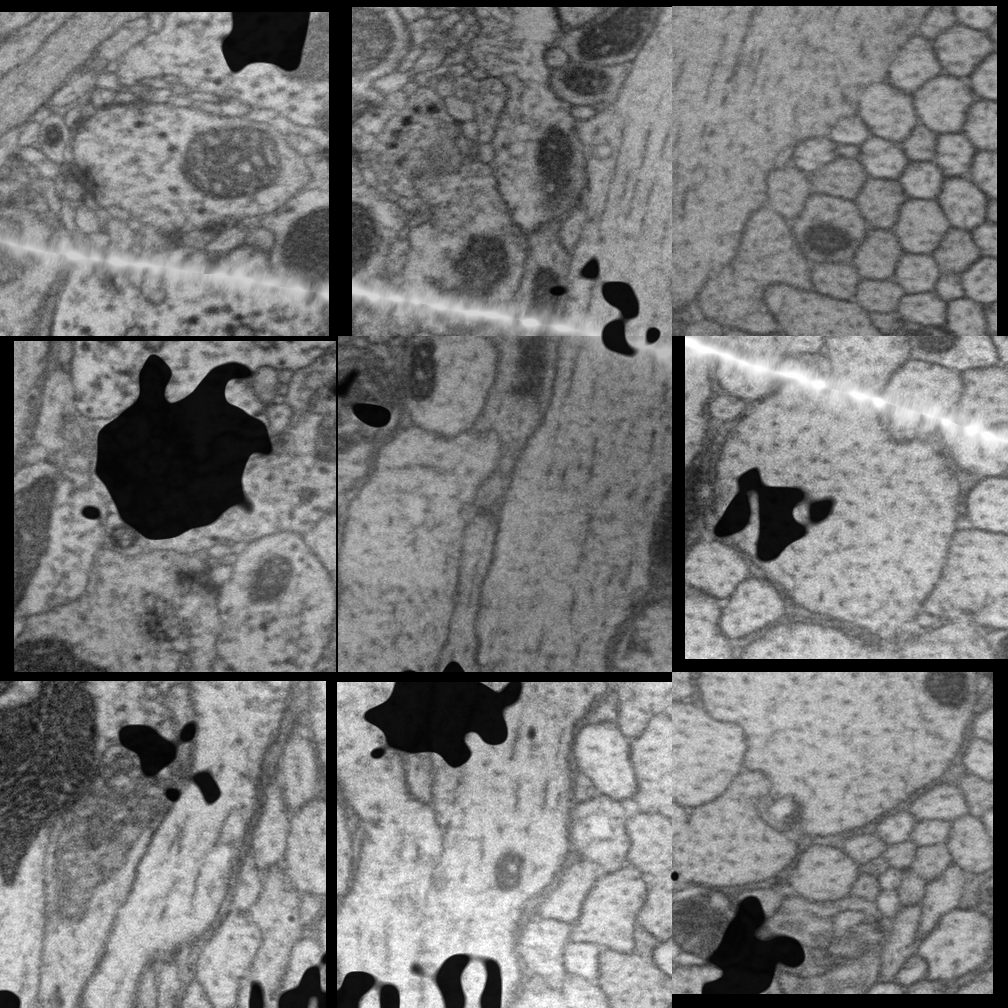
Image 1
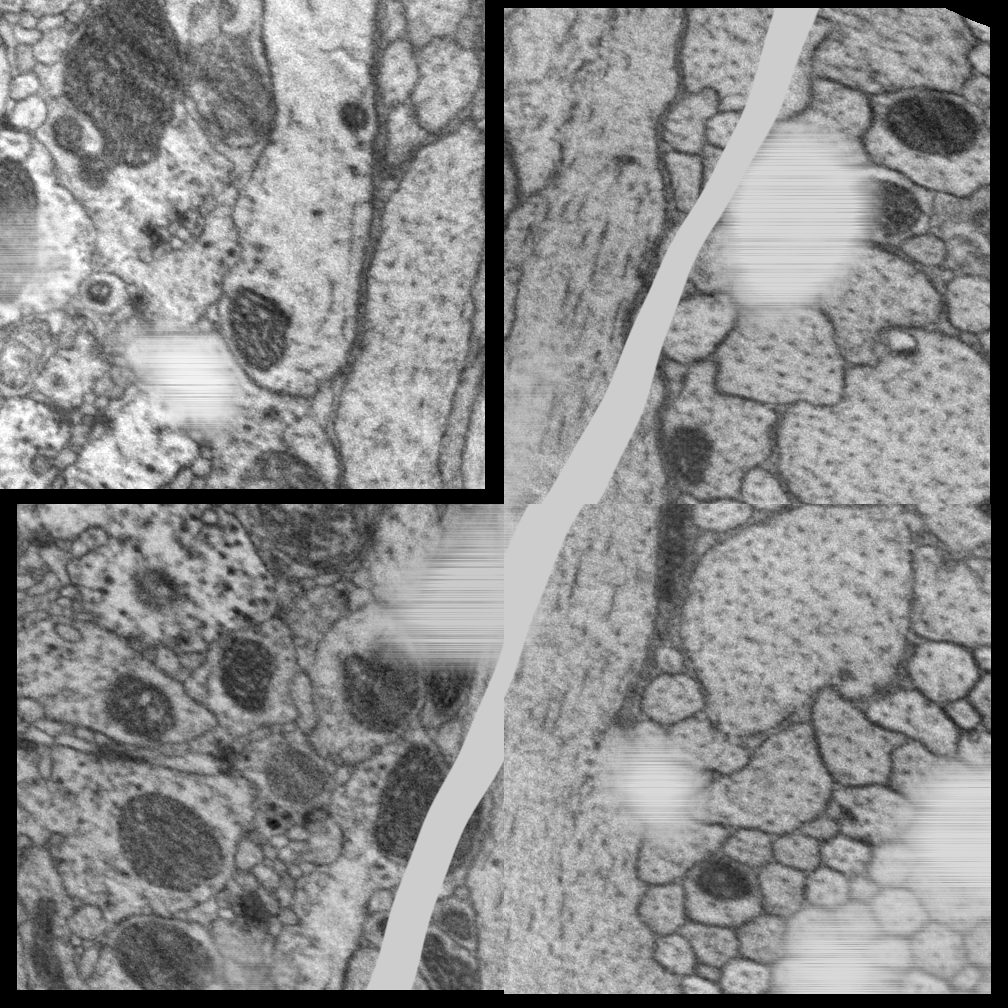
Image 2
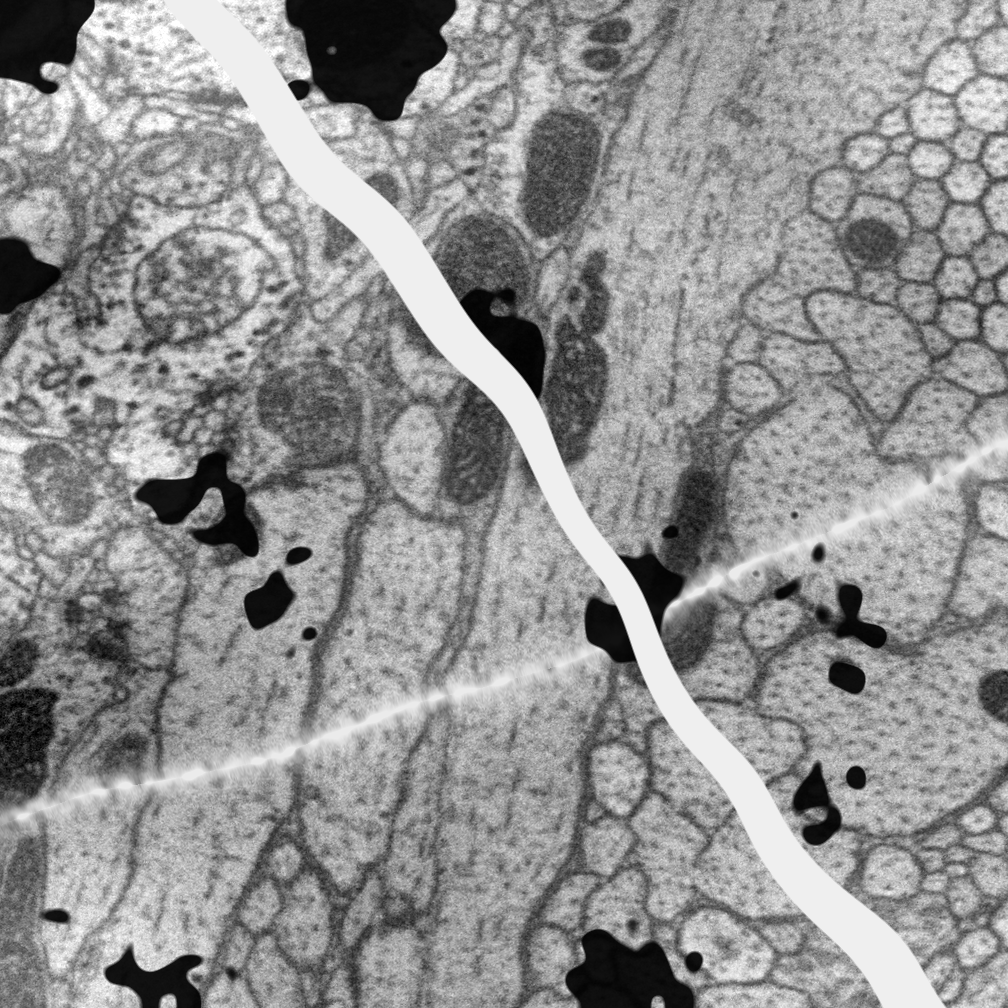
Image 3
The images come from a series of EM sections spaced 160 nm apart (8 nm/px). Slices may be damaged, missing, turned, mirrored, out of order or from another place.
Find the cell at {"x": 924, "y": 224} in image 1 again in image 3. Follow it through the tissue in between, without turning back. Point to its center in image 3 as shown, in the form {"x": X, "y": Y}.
{"x": 964, "y": 226}

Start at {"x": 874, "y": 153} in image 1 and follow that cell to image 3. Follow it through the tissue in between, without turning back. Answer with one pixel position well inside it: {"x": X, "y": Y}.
{"x": 928, "y": 161}

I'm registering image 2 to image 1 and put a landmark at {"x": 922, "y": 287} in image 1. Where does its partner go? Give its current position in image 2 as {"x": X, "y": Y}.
{"x": 828, "y": 877}

